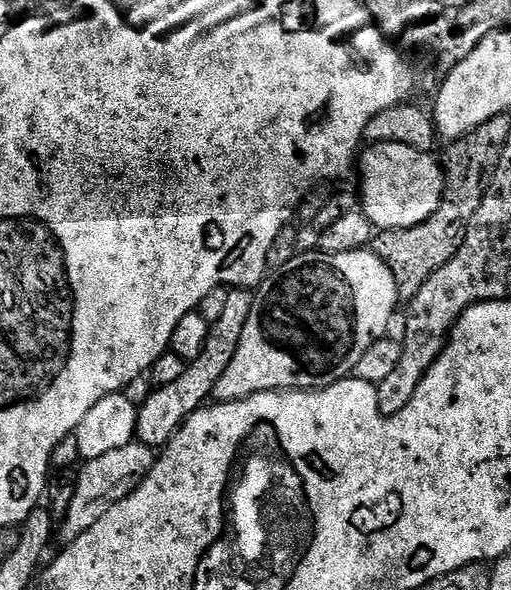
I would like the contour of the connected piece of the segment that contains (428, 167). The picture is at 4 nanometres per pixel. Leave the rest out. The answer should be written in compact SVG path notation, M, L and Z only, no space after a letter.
M376 143L362 152L361 163L362 159L361 210L369 217L372 228L400 231L416 227L438 209L443 199L443 169L434 154L396 143Z

